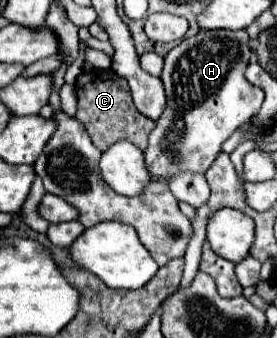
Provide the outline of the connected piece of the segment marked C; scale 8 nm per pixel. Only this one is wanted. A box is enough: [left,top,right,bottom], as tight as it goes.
[75,69,155,151]

